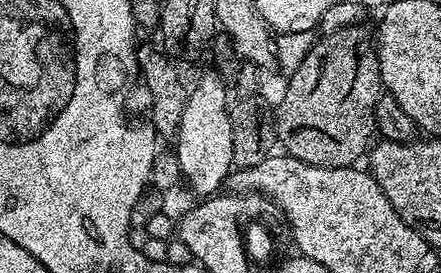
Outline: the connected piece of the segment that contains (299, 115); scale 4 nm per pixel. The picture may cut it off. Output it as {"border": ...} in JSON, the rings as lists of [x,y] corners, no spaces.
{"border":[[[362,23],[343,27],[343,31],[326,33],[320,39],[314,40],[303,63],[297,65],[294,73],[288,74],[277,109],[281,112],[279,139],[282,140],[281,149],[286,154],[321,168],[356,166],[360,162],[357,160],[366,156],[377,127],[375,103],[383,92],[375,37],[370,26],[369,29],[367,26],[368,24]]]}

